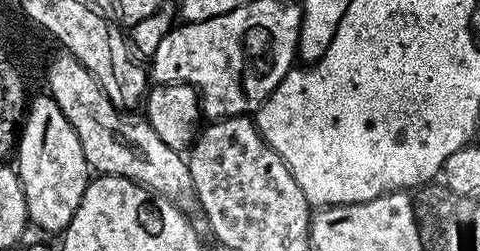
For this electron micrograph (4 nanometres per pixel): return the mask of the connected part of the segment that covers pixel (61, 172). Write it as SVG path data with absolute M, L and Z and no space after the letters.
M42 94L26 104L26 114L17 135L17 155L19 151L17 174L25 193L28 220L41 228L44 233L51 231L62 233L67 230L69 221L73 221L77 205L81 205L81 197L89 182L89 168L85 161L85 153L81 153L81 141L77 141L77 133L73 133L73 125L69 125L65 113L61 113L57 101L51 98L50 94Z

